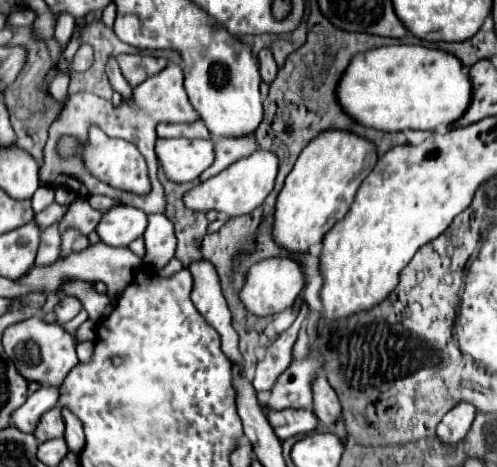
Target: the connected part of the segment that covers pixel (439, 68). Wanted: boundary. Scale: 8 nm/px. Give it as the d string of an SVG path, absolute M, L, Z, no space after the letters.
M397 44L375 48L365 54L359 54L345 70L345 78L341 78L337 86L337 98L357 122L365 126L373 126L385 132L399 132L399 130L437 130L457 122L471 104L473 84L469 74L463 72L461 60L445 50L413 46L413 44Z

